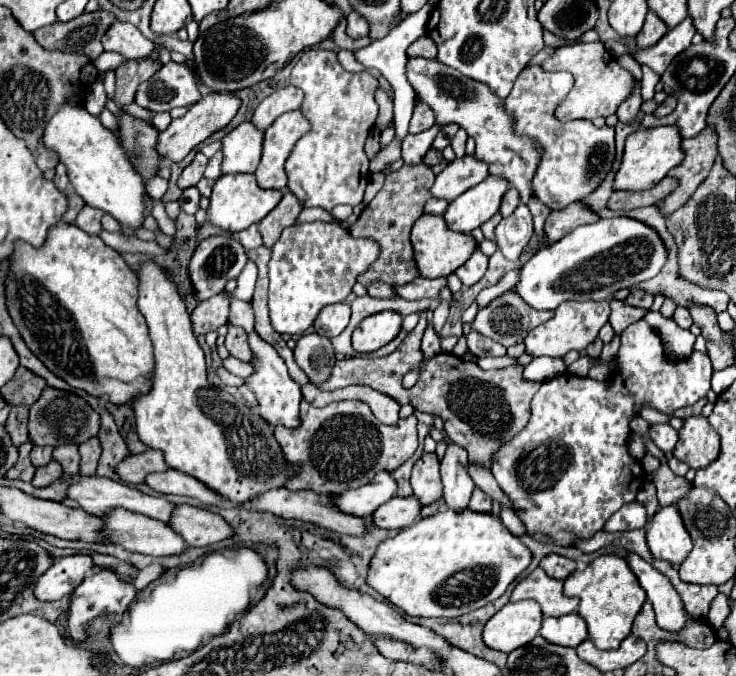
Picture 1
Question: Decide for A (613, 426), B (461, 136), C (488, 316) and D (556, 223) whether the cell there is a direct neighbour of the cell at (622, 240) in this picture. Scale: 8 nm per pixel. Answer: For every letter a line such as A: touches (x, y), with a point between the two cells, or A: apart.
A: apart
B: apart
C: touches (528, 303)
D: touches (572, 230)

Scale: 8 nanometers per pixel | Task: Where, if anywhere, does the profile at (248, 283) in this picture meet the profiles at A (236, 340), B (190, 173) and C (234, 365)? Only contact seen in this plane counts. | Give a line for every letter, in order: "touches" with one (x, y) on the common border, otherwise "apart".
A: apart
B: apart
C: apart

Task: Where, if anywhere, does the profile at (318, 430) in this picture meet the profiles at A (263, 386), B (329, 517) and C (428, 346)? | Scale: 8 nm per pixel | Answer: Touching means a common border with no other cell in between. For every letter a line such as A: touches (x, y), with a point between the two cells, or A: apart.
A: touches (299, 419)
B: touches (310, 489)
C: apart

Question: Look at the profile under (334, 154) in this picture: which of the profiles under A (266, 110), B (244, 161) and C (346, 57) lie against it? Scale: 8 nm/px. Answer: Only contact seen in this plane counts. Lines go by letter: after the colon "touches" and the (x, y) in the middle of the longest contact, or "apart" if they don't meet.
A: touches (301, 91)
B: apart
C: touches (344, 68)

